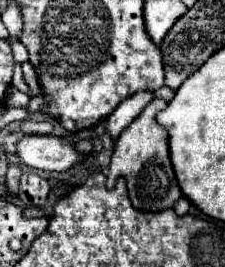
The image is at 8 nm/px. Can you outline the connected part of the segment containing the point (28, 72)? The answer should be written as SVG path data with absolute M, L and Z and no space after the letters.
M29 63L23 65L23 75L25 75L27 85L29 85L31 89L37 89L37 95L41 95L43 89L41 89L41 85L39 85L39 81L37 81L37 73L35 73L35 69L33 69Z

